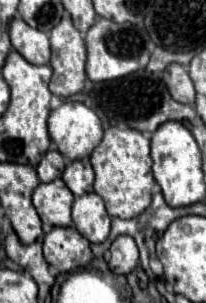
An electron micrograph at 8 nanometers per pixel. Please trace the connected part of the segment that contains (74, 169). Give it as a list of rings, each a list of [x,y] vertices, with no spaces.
[[[82,158],[82,160],[70,162],[66,166],[66,170],[62,172],[62,180],[72,190],[74,196],[86,194],[92,188],[92,182],[94,182],[94,170],[92,170],[90,160]]]

